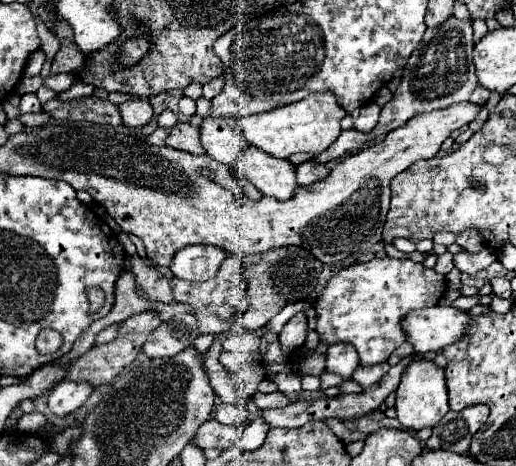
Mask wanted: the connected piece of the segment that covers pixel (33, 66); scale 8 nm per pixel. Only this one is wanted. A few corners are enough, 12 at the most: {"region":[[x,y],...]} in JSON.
{"region":[[42,50],[34,52],[24,76],[38,76],[44,62]]}

